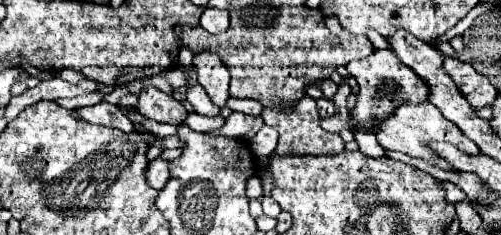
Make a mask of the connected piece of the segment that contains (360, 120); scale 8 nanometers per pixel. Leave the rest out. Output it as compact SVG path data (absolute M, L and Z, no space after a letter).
M379 51L379 53L385 53L383 55L383 75L387 75L389 79L367 79L367 59L359 59L359 61L351 61L347 65L347 71L349 75L353 75L357 79L357 85L359 85L359 95L357 95L357 101L355 101L355 107L351 109L351 117L355 121L355 141L359 145L359 151L367 157L385 157L385 149L379 147L377 143L377 125L383 123L389 115L393 115L393 111L399 107L399 105L405 105L405 103L423 103L429 99L429 85L419 79L419 75L415 75L415 71L411 71L411 67L405 67L397 55L393 55L393 51Z

